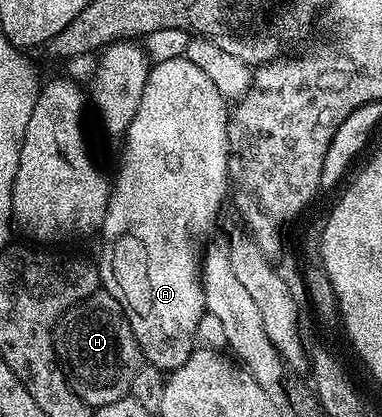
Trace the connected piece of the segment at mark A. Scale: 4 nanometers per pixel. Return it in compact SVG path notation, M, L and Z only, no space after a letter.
M185 56L163 62L155 62L150 67L150 75L144 84L144 96L140 96L140 104L136 108L136 116L132 116L132 124L128 124L124 141L126 148L122 154L122 163L118 166L118 175L112 178L110 188L110 199L106 205L106 215L102 221L100 239L102 238L102 255L96 258L100 286L105 293L111 294L120 305L122 311L126 313L128 324L136 336L139 348L142 349L142 357L147 363L164 372L169 372L180 368L184 360L193 354L196 349L196 339L198 337L198 325L200 316L206 313L206 301L202 291L202 279L200 277L200 246L190 238L198 238L201 234L206 234L210 230L210 225L218 218L218 213L222 210L222 201L227 201L228 187L231 185L230 177L230 141L226 124L228 121L228 102L223 98L222 93L188 60Z

